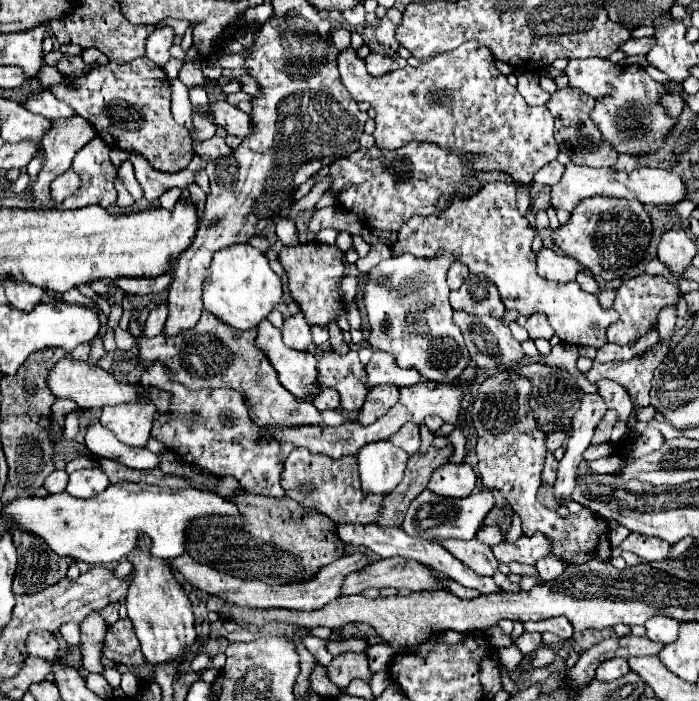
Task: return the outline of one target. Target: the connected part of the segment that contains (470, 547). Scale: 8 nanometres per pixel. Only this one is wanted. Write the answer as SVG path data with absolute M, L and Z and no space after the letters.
M477 538L473 540L435 540L437 544L443 544L447 552L453 552L457 560L461 560L467 568L477 572L479 576L495 576L499 562L495 560L489 546L481 544Z

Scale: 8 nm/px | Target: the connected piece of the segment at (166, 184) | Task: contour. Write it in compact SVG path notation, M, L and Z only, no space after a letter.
M131 154L129 158L135 166L135 178L139 182L139 186L143 188L143 194L147 200L157 200L165 188L187 188L189 182L193 182L195 178L195 172L199 172L203 169L203 160L199 156L193 156L193 160L189 162L189 168L185 168L185 172L175 172L175 174L165 174L165 172L159 172L155 170L145 158L137 156L137 154Z

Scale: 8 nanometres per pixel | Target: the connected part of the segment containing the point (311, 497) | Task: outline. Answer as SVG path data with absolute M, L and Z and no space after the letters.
M295 448L289 458L285 460L285 470L281 474L281 486L287 494L287 498L315 508L317 512L329 516L333 522L361 522L371 524L377 520L381 510L381 500L385 496L369 496L363 498L361 492L361 480L359 480L359 468L355 456L343 456L339 460L333 460L329 456L311 454L307 448Z

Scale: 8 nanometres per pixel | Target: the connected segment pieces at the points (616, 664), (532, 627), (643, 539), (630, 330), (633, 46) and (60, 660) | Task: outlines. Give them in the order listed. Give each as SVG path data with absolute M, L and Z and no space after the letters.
M611 658L597 668L595 678L603 680L603 682L611 682L611 680L617 680L617 678L625 676L627 672L629 672L629 664L627 664L625 658Z
M549 618L543 622L527 622L525 624L526 632L553 632L559 638L569 640L573 636L573 626L565 618Z
M629 534L623 540L621 548L647 558L647 562L655 562L655 560L667 560L671 556L673 544L669 544L669 542L661 540L661 538L649 538L649 536L641 536L641 534Z
M641 274L641 276L635 276L631 280L625 280L619 286L619 294L617 294L617 300L615 300L615 310L619 314L619 320L609 326L607 342L621 344L621 346L635 344L643 334L647 334L651 328L655 328L661 308L679 304L679 296L681 296L679 288L663 276Z
M629 38L619 50L623 50L625 56L645 56L651 50L653 42L653 38Z
M71 646L71 648L61 648L57 650L57 664L69 664L71 668L79 668L83 660L81 646Z

